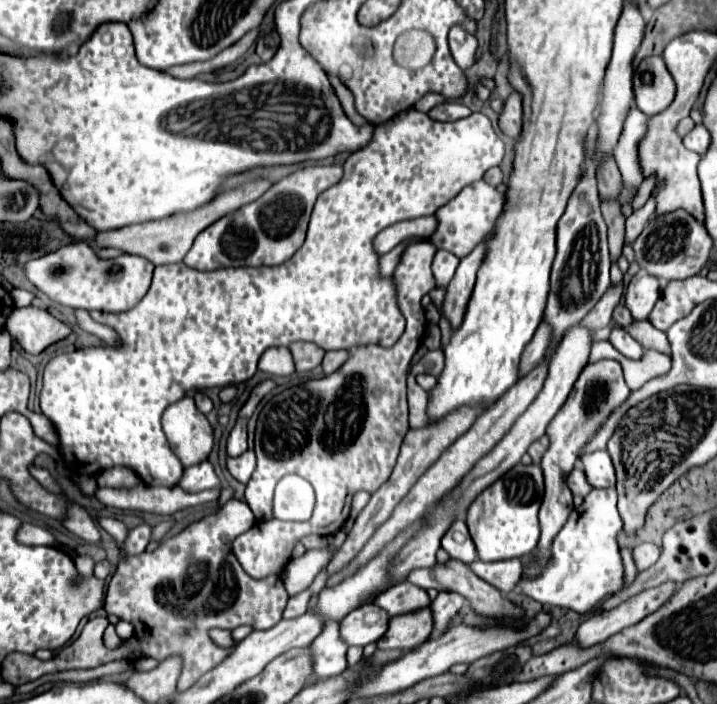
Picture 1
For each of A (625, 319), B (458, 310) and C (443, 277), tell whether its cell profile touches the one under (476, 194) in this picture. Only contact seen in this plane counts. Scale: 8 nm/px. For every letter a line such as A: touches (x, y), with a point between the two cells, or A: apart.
A: apart
B: touches (474, 248)
C: touches (450, 252)

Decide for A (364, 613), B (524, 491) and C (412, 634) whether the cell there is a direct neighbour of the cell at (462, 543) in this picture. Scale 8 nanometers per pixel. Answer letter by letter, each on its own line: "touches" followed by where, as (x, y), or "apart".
A: apart
B: touches (470, 537)
C: apart

